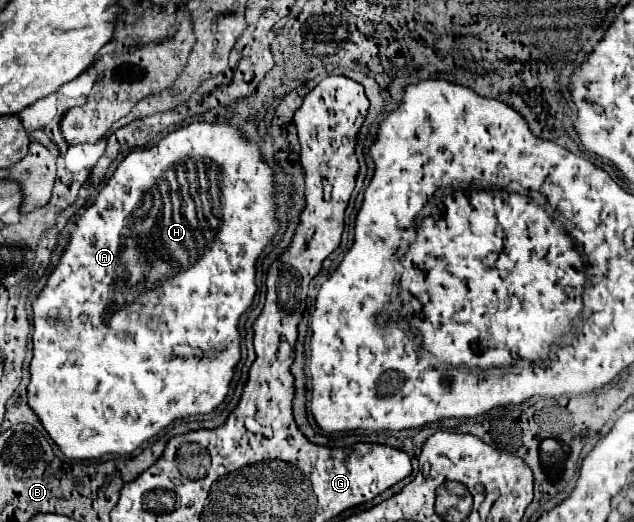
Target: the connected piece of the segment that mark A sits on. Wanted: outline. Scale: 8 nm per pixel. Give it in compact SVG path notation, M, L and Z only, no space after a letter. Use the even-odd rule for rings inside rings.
M192 123L188 127L182 127L170 135L166 135L156 147L150 149L136 149L132 151L116 169L116 173L108 179L96 201L84 211L84 215L76 221L76 229L72 231L72 239L60 257L58 267L50 273L46 289L38 293L38 297L32 301L32 313L34 313L34 357L30 363L30 375L32 381L28 385L28 403L40 417L44 429L52 437L52 441L60 447L60 451L70 459L92 459L102 457L106 453L132 453L136 447L140 447L146 439L156 435L160 429L170 425L178 417L188 417L196 413L210 413L214 411L226 397L230 379L234 375L234 367L240 359L240 339L238 339L238 319L240 315L250 307L256 285L254 285L254 265L266 243L276 235L278 225L274 219L274 203L272 203L272 169L264 163L256 143L246 141L234 127L230 125L208 125L208 123ZM170 171L178 171L186 183L190 183L190 199L194 199L194 215L214 231L214 239L210 239L210 247L202 251L194 261L158 261L162 267L178 267L178 271L170 271L170 275L138 275L138 283L128 279L126 271L138 271L144 265L146 257L130 255L130 251L122 245L122 231L126 231L126 223L134 219L134 211L158 191L158 179L166 179Z

